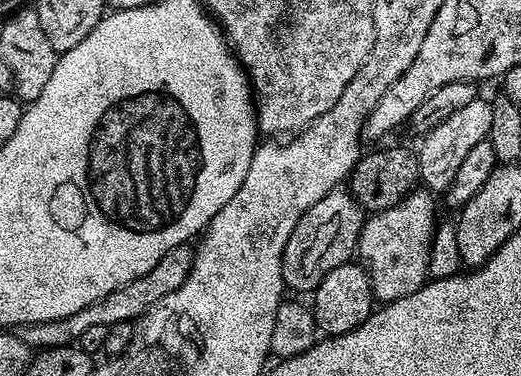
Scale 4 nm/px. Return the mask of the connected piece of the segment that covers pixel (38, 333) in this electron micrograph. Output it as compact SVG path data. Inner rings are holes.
M185 244L178 248L170 248L170 252L166 252L166 256L162 256L162 260L158 260L158 264L150 268L146 276L138 276L138 280L130 280L130 284L122 284L122 288L114 288L110 296L102 296L102 300L82 308L82 312L74 312L74 316L66 316L60 322L30 324L19 331L19 336L30 348L49 350L55 346L71 346L79 343L82 332L95 328L97 324L110 327L123 322L135 323L136 319L141 318L151 306L158 304L162 296L170 296L174 288L182 286L182 280L186 280L192 267L193 257L194 250L191 245Z

